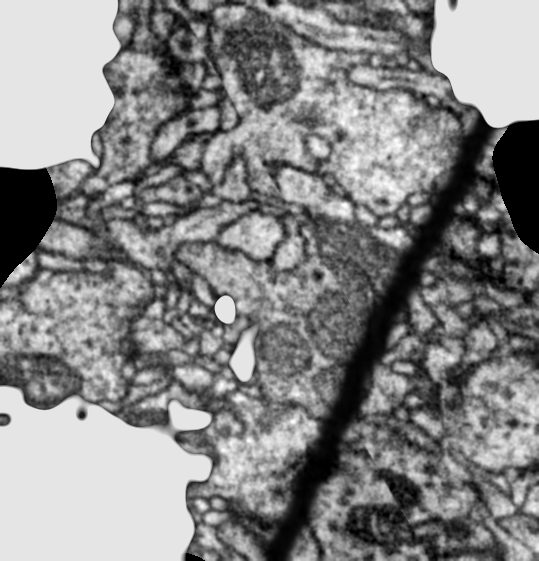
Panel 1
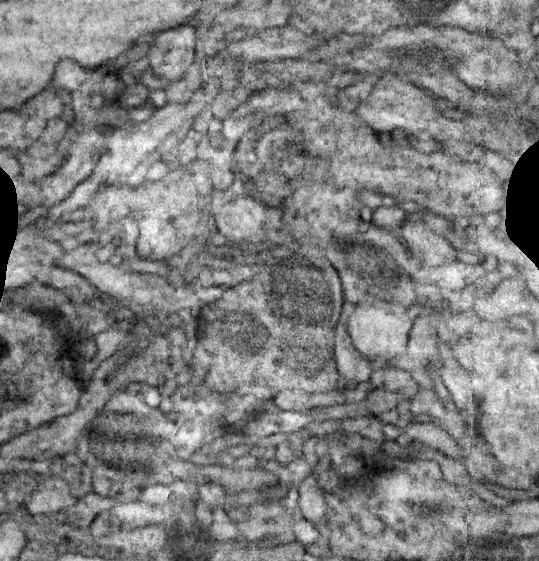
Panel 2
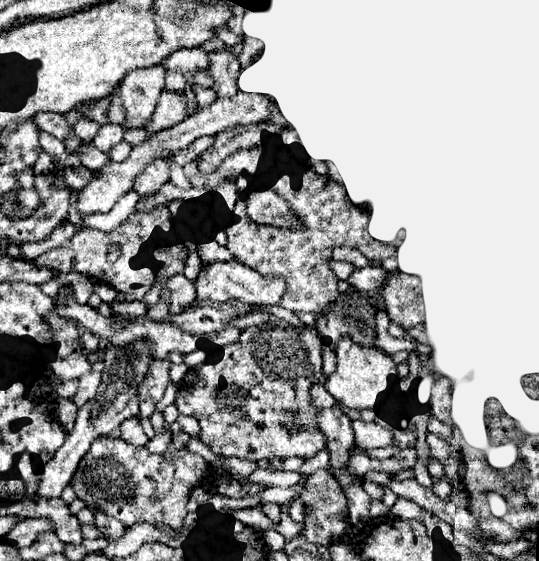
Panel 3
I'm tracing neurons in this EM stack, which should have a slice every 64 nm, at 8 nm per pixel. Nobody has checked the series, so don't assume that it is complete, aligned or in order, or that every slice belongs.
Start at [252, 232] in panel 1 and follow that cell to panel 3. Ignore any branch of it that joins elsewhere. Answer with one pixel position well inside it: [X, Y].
[222, 282]

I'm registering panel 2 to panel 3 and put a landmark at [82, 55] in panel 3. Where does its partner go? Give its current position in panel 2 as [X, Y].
[110, 14]

